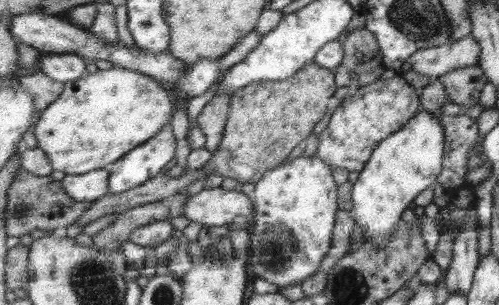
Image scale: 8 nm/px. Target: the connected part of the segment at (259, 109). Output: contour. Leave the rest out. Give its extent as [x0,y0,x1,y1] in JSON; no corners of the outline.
[70,61,337,237]

